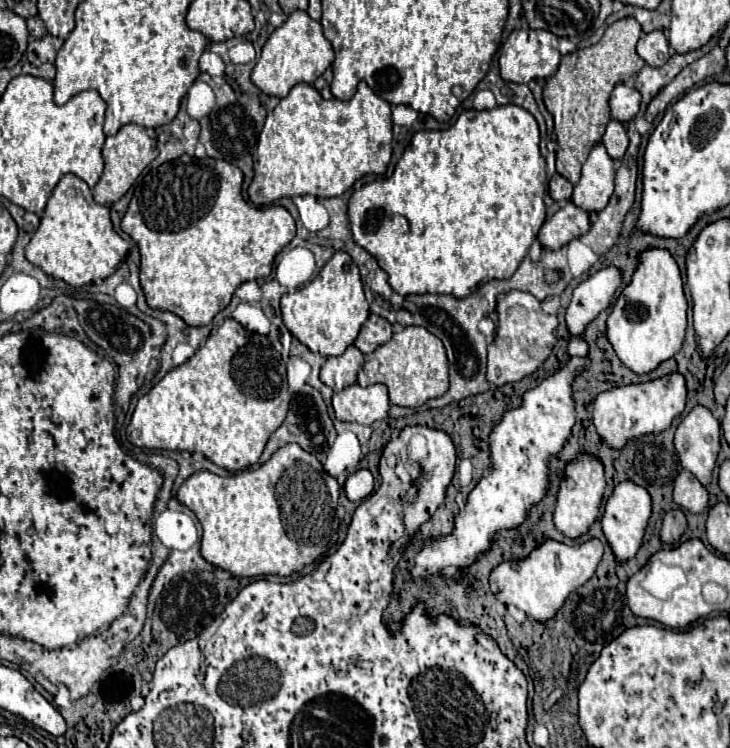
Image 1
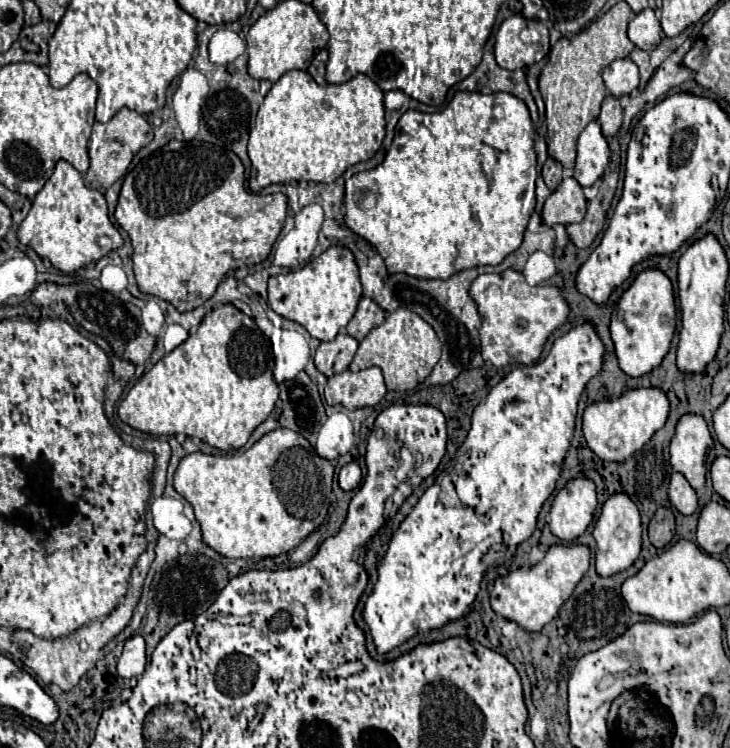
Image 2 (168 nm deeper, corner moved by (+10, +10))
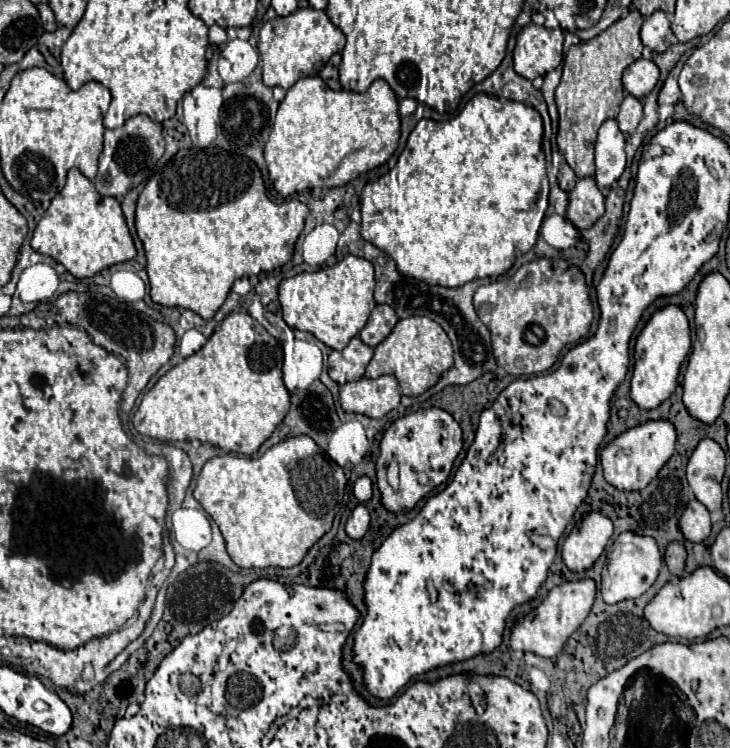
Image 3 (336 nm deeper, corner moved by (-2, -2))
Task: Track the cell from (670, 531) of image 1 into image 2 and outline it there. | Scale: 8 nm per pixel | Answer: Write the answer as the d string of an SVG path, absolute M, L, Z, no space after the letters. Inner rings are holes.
M660 506L654 514L654 518L650 520L648 524L648 536L650 536L650 542L656 546L656 548L662 548L666 544L670 544L672 536L674 536L674 530L676 530L676 522L674 522L674 514L670 508L664 508Z

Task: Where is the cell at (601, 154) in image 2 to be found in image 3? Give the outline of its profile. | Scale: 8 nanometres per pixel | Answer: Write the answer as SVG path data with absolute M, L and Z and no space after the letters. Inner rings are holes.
M604 120L598 130L596 142L596 184L598 188L606 188L616 182L626 166L626 138L618 128L616 120Z

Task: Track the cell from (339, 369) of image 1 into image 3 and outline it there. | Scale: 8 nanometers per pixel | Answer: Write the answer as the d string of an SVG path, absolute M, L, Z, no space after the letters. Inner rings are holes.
M354 336L344 350L332 350L328 356L328 374L334 382L346 384L360 380L368 362L372 360L374 350L366 346L360 336Z

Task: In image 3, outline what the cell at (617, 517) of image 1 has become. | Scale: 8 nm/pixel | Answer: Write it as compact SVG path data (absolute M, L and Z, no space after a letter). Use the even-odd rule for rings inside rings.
M624 532L616 538L608 552L608 580L600 586L602 598L606 604L618 604L622 600L640 598L658 578L662 566L662 554L652 538L632 536L632 532Z

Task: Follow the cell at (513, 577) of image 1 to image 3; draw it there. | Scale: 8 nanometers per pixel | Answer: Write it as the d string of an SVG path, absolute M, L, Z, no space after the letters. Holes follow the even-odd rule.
M590 578L578 580L578 582L564 582L560 586L554 586L548 596L544 598L544 602L532 612L534 616L526 616L524 620L520 620L514 628L512 628L512 636L510 636L510 646L514 650L522 650L522 652L534 652L538 656L544 658L554 658L562 652L566 640L570 638L572 632L576 632L580 628L580 624L586 620L586 616L592 610L596 598L596 584Z

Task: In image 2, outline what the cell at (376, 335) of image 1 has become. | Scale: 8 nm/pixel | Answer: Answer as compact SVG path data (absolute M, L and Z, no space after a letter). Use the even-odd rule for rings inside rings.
M362 298L362 300L358 302L358 310L356 310L354 318L348 322L346 330L348 330L348 334L350 334L352 338L356 338L358 342L362 342L364 336L366 336L372 328L376 328L376 326L380 326L380 324L384 322L384 318L386 318L386 316L384 316L384 310L382 310L374 300Z

